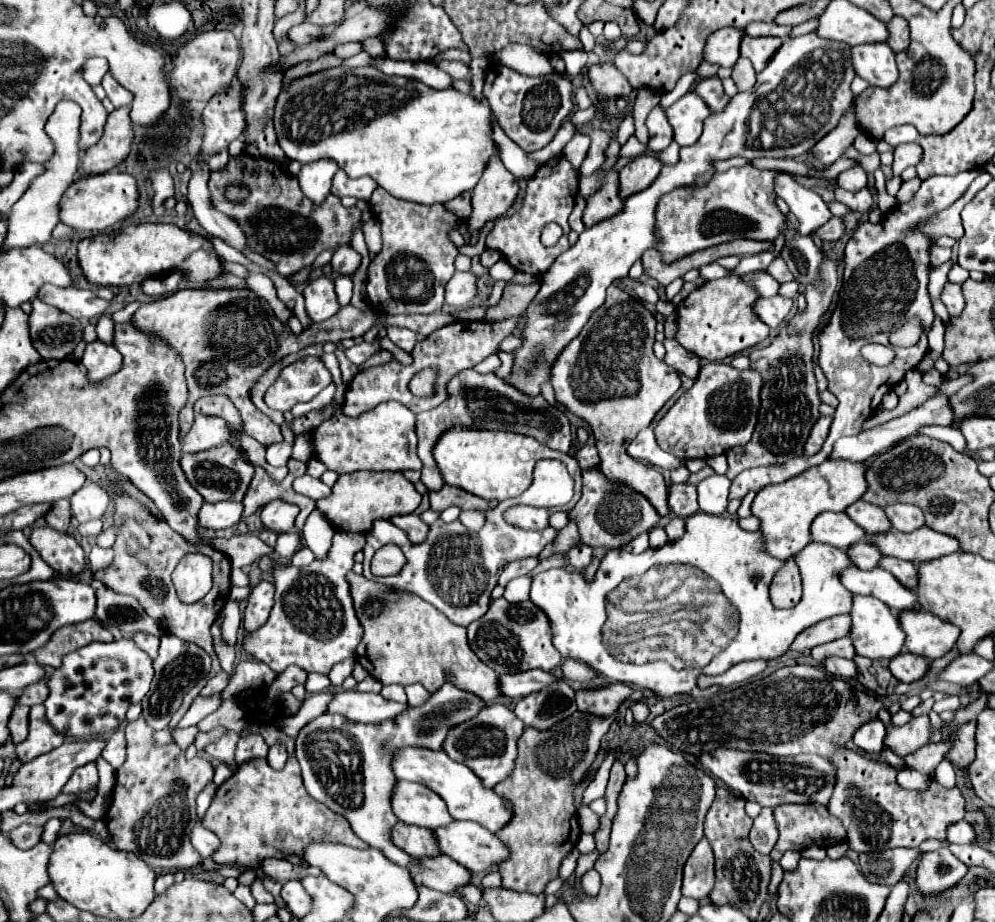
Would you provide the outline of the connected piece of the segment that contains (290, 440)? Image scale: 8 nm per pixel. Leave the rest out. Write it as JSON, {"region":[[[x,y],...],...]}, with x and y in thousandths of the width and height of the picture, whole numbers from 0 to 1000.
{"region":[[[291,446],[286,447],[284,450],[286,458],[281,462],[281,464],[286,469],[286,477],[267,485],[266,498],[275,507],[288,504],[288,501],[293,493],[293,485],[296,477],[296,472],[290,463],[296,453]]]}

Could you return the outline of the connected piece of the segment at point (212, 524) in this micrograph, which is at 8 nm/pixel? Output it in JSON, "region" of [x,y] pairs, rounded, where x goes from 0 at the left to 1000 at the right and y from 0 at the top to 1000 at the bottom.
{"region":[[[222,543],[222,546],[204,546],[200,554],[200,569],[206,574],[228,574],[240,567],[244,556],[242,546]]]}

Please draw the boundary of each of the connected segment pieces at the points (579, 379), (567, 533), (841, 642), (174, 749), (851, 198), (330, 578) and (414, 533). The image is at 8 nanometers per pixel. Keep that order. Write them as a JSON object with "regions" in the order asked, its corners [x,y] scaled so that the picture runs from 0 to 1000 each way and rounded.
{"regions":[[[[610,313],[610,324],[608,329],[594,342],[594,348],[590,348],[586,361],[578,366],[578,370],[570,372],[570,379],[562,383],[558,389],[558,396],[554,398],[554,418],[558,422],[560,435],[574,448],[586,452],[596,467],[598,483],[604,493],[604,511],[612,522],[618,524],[630,524],[630,528],[638,530],[650,543],[660,552],[664,561],[672,559],[672,548],[670,548],[670,526],[666,520],[666,513],[652,504],[642,504],[636,496],[630,493],[630,480],[634,480],[644,465],[648,465],[660,446],[678,428],[678,424],[684,420],[682,405],[662,392],[656,383],[656,372],[658,372],[658,344],[632,318],[626,313]]],[[[572,565],[572,569],[568,574],[564,574],[562,582],[542,600],[542,606],[550,606],[558,600],[564,600],[564,602],[570,604],[572,595],[576,595],[582,589],[584,587],[582,587],[582,576],[578,574],[578,565]]],[[[847,691],[847,693],[841,693],[841,695],[837,695],[837,697],[819,702],[813,710],[819,715],[819,719],[825,721],[825,719],[827,719],[829,715],[833,715],[833,713],[857,715],[857,713],[859,713],[859,702],[855,700],[855,693],[853,693],[853,691]]],[[[140,778],[134,784],[128,784],[126,797],[128,797],[128,823],[118,834],[114,867],[110,871],[108,886],[106,886],[116,919],[122,923],[136,925],[140,932],[144,932],[154,943],[192,943],[196,940],[202,934],[202,930],[190,914],[190,903],[198,890],[196,867],[208,854],[208,849],[214,847],[214,838],[216,838],[214,830],[204,821],[196,821],[190,825],[178,808],[156,810],[154,799],[152,799],[154,793],[144,782],[144,778]]],[[[835,194],[835,203],[837,203],[837,209],[839,209],[839,216],[849,220],[855,229],[863,229],[863,231],[871,231],[875,225],[877,225],[877,211],[873,205],[865,205],[865,207],[849,207],[847,203],[843,203],[841,194]]],[[[339,576],[335,582],[335,593],[331,600],[331,606],[327,608],[315,608],[309,615],[294,615],[294,613],[278,613],[276,615],[276,656],[272,661],[272,667],[266,678],[262,678],[256,687],[244,689],[244,704],[254,710],[256,715],[268,719],[274,728],[282,730],[290,721],[301,721],[309,726],[311,730],[323,730],[331,732],[333,723],[345,715],[351,715],[357,710],[359,700],[365,691],[365,680],[357,667],[355,650],[351,643],[351,632],[347,624],[355,615],[355,604],[359,598],[363,598],[367,591],[367,578],[351,578],[351,576]]],[[[413,556],[413,559],[399,559],[399,561],[393,561],[391,565],[393,565],[395,569],[399,569],[401,574],[409,576],[415,589],[425,587],[425,582],[429,582],[431,569],[425,567],[425,565],[421,563],[421,559],[417,559],[417,556]]]]}

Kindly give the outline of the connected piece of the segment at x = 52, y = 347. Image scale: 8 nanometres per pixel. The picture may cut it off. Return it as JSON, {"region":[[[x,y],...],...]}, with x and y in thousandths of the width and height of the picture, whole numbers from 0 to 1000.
{"region":[[[35,324],[29,342],[29,363],[33,376],[43,389],[65,389],[73,383],[83,363],[79,346]]]}

